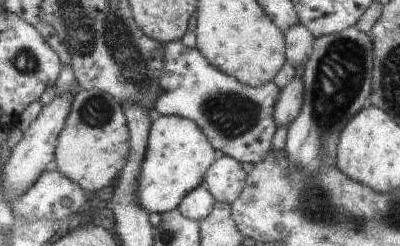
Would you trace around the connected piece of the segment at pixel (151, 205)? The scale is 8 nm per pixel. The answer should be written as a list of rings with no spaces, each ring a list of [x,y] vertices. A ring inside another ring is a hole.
[[[163,116],[153,122],[147,153],[139,176],[139,204],[149,214],[165,214],[181,205],[183,198],[205,185],[207,170],[215,165],[217,150],[205,132],[190,119]]]

